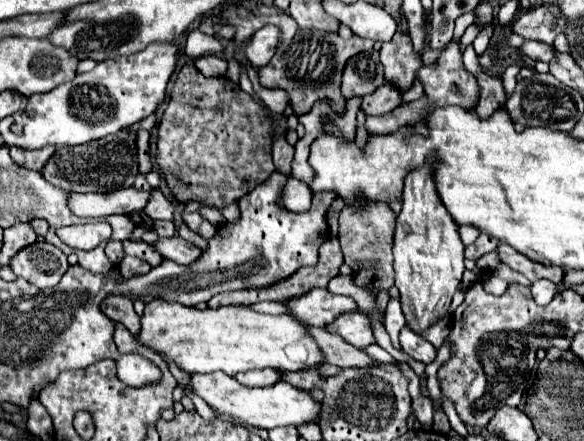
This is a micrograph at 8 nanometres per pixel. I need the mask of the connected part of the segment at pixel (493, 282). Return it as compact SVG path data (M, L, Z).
M490 276L490 278L488 278L488 282L486 282L486 290L488 290L490 294L494 294L494 296L500 296L500 294L504 294L508 286L510 286L510 282L506 282L506 280L500 280L498 276Z

